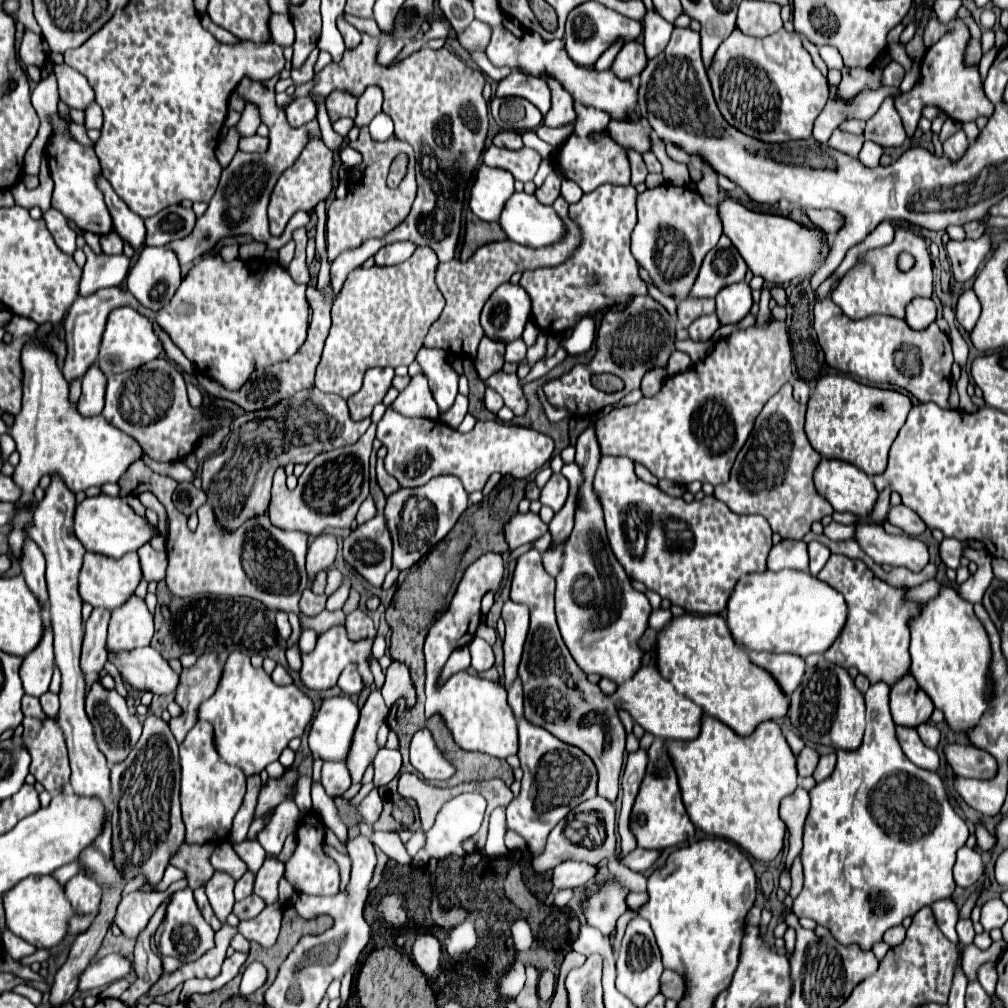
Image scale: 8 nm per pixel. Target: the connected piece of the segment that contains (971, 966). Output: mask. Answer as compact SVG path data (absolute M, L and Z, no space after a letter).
M999 940L999 942L993 942L989 950L979 950L977 946L969 944L967 948L963 948L963 970L967 974L969 980L977 980L975 972L977 968L983 964L983 962L997 962L999 956L1003 956L1007 944L1005 940Z

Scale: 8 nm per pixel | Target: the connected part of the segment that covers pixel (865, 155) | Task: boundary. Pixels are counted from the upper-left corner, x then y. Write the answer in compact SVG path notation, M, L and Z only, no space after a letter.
M865 142L863 144L863 148L861 148L861 152L859 152L859 160L865 164L865 166L877 166L879 164L879 158L881 158L881 154L883 154L883 148L879 146L879 144L873 144L873 142Z

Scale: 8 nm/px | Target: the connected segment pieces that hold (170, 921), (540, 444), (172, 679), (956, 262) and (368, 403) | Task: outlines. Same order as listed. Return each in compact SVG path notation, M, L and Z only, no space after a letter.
M185 888L185 890L177 890L173 894L171 904L167 906L167 914L165 914L159 930L155 932L155 944L157 944L157 950L161 952L161 956L173 956L173 958L181 960L181 964L187 964L187 962L201 958L209 948L213 948L213 944L215 944L213 936L215 936L213 928L205 922L205 918L201 916L201 912L195 904L193 890Z
M393 408L377 424L377 438L387 448L385 470L397 478L403 488L417 488L435 476L457 476L467 492L481 490L493 472L511 474L521 480L541 468L553 454L553 440L533 428L503 424L503 422L477 422L469 434L447 426L441 420L407 418Z
M151 646L137 648L133 652L121 652L121 656L113 656L107 650L107 660L119 670L123 682L131 688L141 692L151 690L153 694L175 694L179 676Z
M987 236L979 240L949 240L945 250L951 262L953 280L963 284L977 274L983 258L991 252L991 242Z
M371 368L365 374L363 388L347 398L349 414L353 420L363 420L371 414L373 406L379 404L387 394L387 390L391 388L393 376L395 376L393 368Z

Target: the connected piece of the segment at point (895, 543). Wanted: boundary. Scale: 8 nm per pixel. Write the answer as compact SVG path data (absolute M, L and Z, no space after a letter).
M857 524L855 540L861 546L861 550L877 564L905 566L913 572L919 572L929 562L927 546L919 538L907 534L887 534L881 524Z

